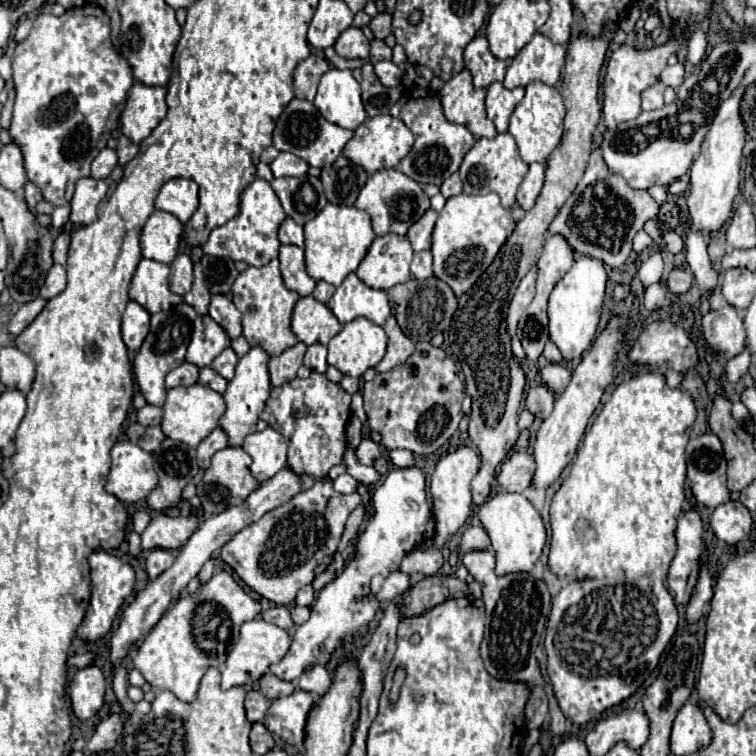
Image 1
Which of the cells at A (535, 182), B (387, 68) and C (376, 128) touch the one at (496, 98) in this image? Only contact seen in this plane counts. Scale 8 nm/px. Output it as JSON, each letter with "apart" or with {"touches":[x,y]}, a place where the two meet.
{"A":"apart","B":"apart","C":"apart"}

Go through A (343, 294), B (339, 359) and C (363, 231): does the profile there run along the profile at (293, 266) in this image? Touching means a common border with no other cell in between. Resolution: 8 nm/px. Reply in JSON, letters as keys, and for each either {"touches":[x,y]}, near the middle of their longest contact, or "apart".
{"A":"apart","B":"apart","C":{"touches":[305,267]}}

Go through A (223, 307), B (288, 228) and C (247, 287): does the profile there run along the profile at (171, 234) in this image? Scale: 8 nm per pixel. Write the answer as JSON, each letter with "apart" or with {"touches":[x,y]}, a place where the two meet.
{"A":"apart","B":"apart","C":"apart"}

